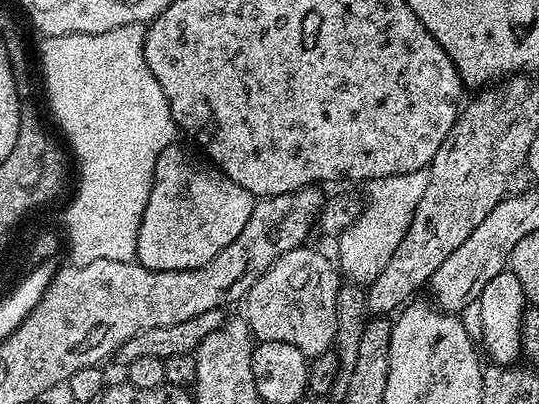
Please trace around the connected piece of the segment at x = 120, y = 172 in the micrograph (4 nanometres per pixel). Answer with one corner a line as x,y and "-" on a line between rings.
130,23
129,25
121,25
117,29
109,29
103,33
53,35
42,40
43,48
40,49
39,55
43,58
43,83
47,86
47,99
51,102
51,111
55,114
60,129
67,134
67,139
71,142
76,157
79,158
79,192
76,193
75,200
67,207
67,239
65,235
66,246
67,243
71,246
70,262
75,265
92,263
102,259
129,263
135,259
137,233
141,225
141,217
145,213
145,205
149,201
157,157
161,157
163,150
176,142
175,131
177,132
177,124
175,118
171,115
169,101
165,97
161,85
157,85
157,77
153,77
153,73
145,61
145,53
143,52
144,34
144,24

